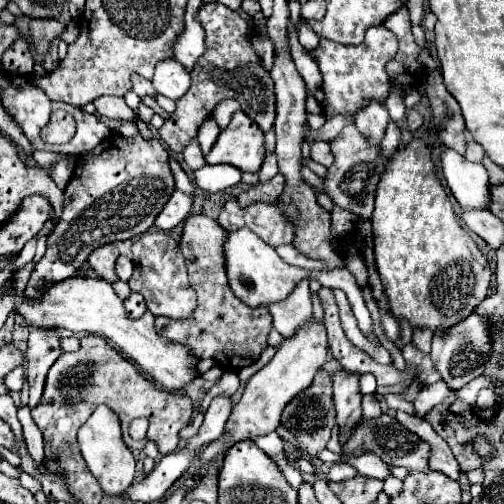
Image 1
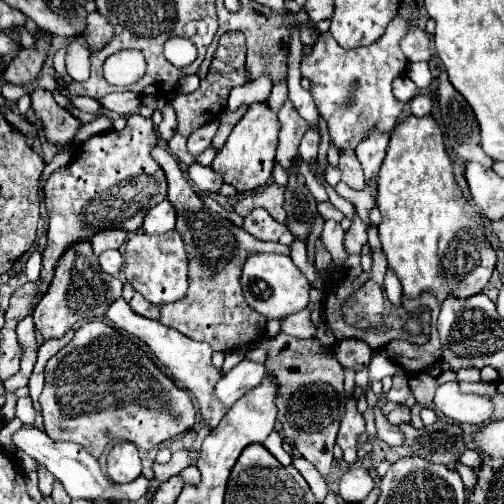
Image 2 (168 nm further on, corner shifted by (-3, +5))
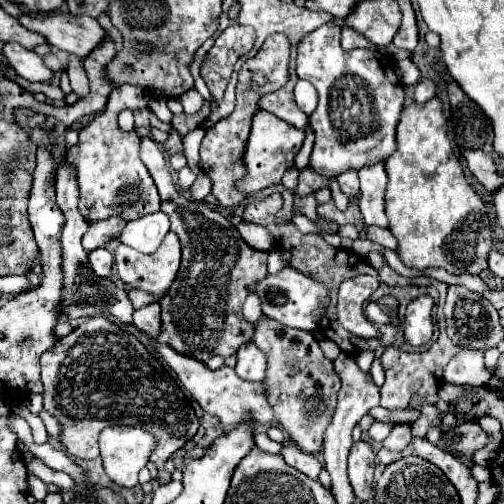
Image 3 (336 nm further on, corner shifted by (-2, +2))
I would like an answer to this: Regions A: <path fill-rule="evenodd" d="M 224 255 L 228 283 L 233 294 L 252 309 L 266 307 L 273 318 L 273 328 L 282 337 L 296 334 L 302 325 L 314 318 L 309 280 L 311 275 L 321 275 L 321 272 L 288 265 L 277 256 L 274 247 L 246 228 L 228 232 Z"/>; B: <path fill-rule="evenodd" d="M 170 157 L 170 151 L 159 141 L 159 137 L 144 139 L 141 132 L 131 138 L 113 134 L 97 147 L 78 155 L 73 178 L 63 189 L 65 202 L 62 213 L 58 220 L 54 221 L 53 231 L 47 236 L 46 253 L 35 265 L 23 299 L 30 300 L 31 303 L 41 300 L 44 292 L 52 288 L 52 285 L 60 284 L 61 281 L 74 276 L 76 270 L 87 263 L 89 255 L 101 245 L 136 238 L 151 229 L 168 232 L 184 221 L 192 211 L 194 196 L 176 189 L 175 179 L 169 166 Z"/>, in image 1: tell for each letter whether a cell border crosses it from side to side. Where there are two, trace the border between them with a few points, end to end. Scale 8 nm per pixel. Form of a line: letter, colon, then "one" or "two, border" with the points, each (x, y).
A: two, border (308, 280), (305, 277), (285, 298), (265, 306)
B: two, border (175, 187), (170, 197), (156, 214), (153, 228)

